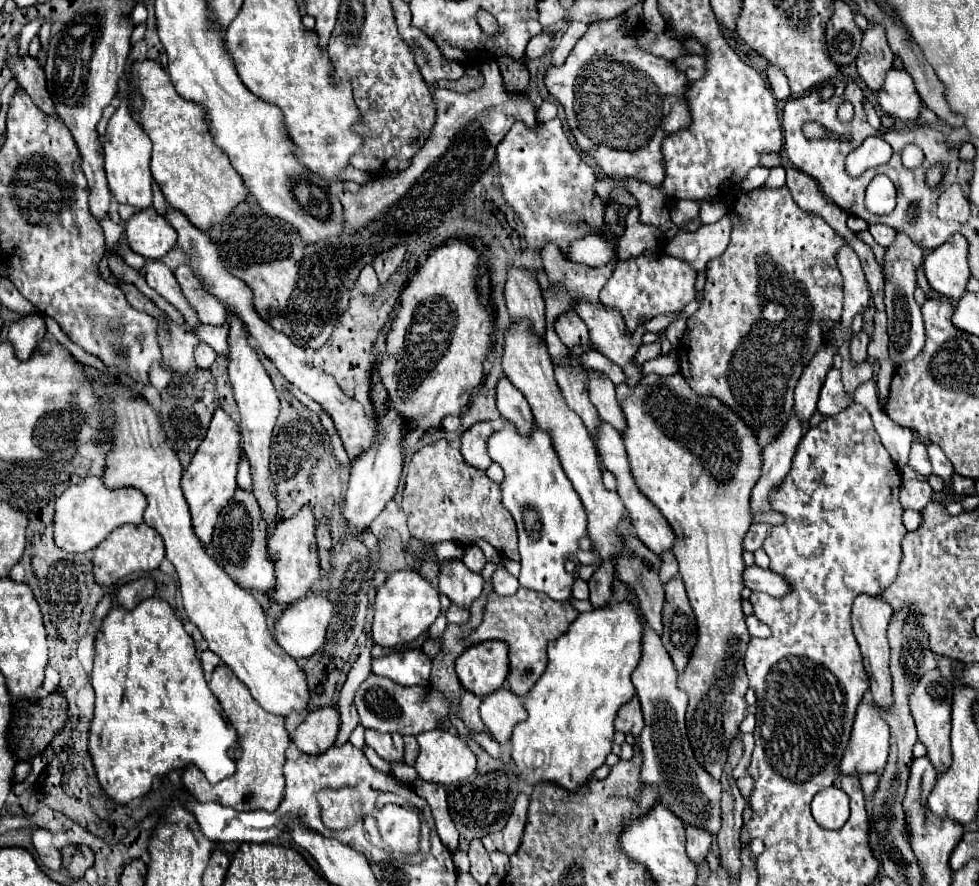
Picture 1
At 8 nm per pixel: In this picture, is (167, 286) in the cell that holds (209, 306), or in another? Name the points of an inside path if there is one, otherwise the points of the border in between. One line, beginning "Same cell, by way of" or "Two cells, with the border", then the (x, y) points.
Two cells, with the border (174, 271), (182, 293), (185, 295), (187, 302), (193, 307), (193, 310), (195, 310), (200, 323)

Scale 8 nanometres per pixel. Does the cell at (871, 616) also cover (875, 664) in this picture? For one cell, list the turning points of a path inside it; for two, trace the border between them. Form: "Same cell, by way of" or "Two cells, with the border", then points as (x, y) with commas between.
Same cell, by way of (871, 640)

